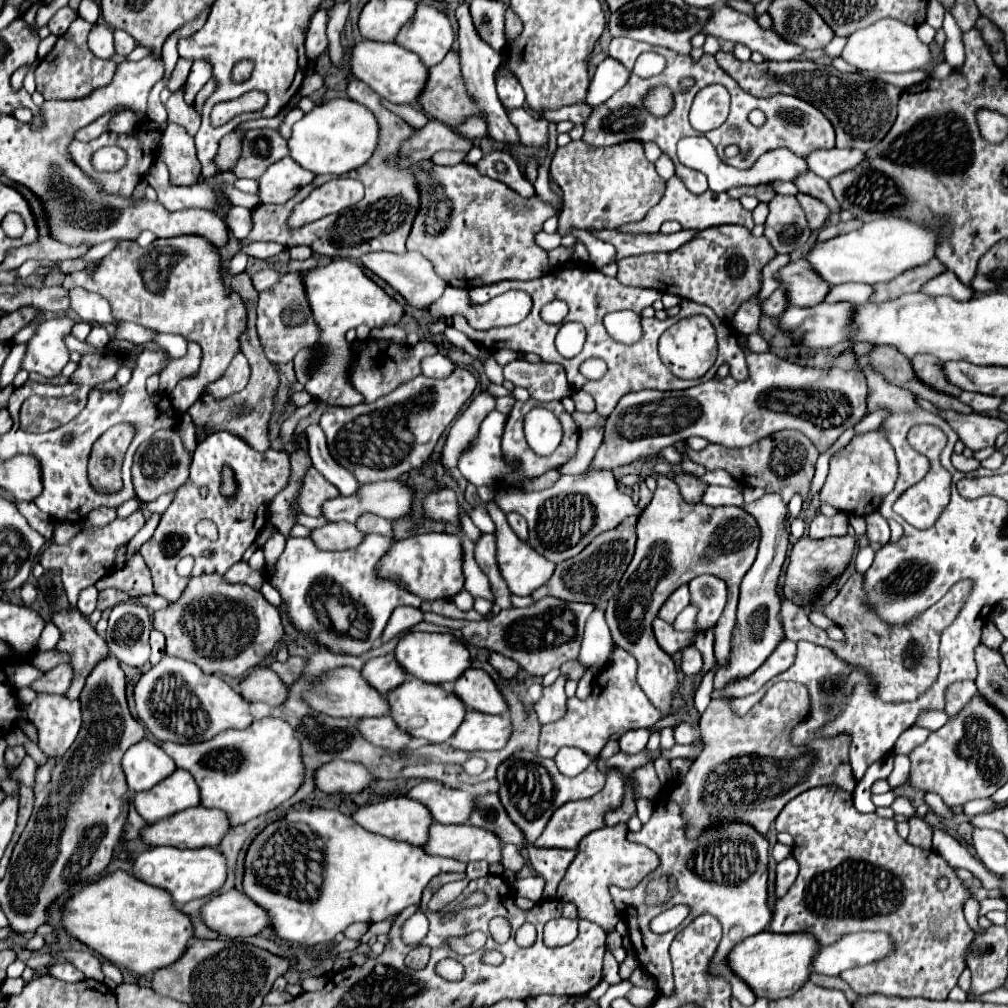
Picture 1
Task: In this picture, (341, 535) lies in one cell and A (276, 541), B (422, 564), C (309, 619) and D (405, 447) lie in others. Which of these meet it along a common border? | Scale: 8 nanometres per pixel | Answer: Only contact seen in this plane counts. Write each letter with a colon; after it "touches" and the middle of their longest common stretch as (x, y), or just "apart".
A: apart
B: apart
C: touches (335, 550)
D: apart

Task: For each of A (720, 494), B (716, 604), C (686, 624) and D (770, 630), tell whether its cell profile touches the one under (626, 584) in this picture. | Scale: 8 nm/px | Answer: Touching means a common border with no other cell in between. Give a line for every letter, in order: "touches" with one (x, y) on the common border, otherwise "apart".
A: touches (721, 505)
B: touches (725, 586)
C: apart
D: touches (742, 578)

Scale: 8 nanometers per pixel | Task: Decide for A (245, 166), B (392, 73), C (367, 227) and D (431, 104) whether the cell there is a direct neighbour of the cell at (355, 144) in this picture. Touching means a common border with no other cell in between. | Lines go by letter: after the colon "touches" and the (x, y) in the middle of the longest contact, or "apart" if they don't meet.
A: touches (288, 147)
B: apart
C: touches (378, 125)
D: apart

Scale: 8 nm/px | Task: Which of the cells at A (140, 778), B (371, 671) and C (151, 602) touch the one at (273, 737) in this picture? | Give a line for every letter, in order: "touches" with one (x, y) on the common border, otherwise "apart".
A: touches (168, 755)
B: apart
C: apart

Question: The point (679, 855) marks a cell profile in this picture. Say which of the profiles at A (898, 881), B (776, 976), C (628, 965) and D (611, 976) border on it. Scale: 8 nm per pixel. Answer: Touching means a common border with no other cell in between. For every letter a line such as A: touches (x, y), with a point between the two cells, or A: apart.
A: touches (771, 920)
B: touches (734, 970)
C: touches (636, 956)
D: apart

